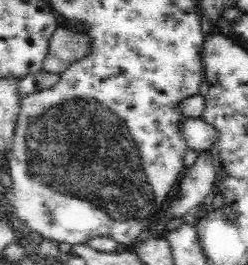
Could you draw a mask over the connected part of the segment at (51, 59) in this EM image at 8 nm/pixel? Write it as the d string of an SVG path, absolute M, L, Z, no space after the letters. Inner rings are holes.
M57 28L50 39L41 72L62 74L73 62L87 56L88 51L92 49L91 42L92 40L87 42L87 38L75 28Z

